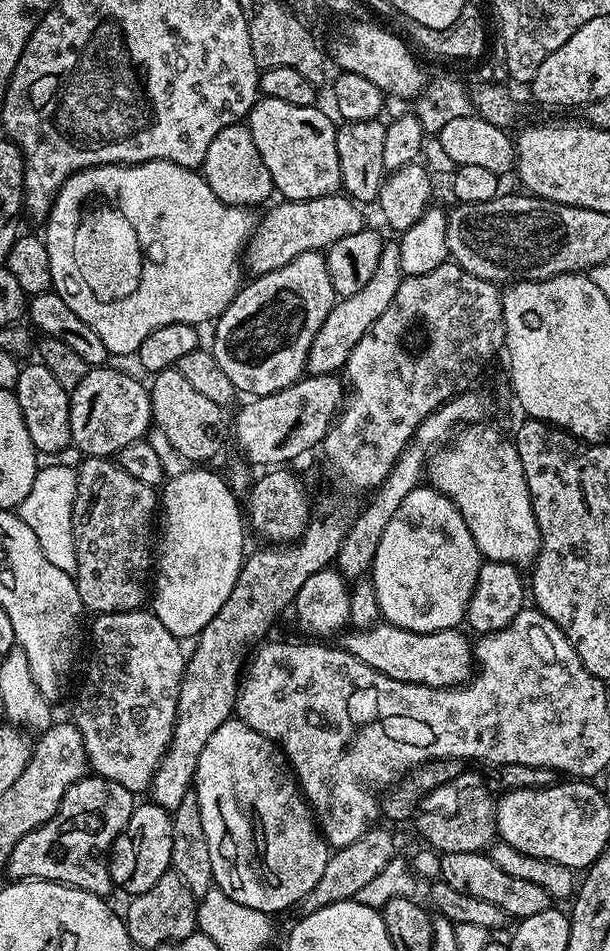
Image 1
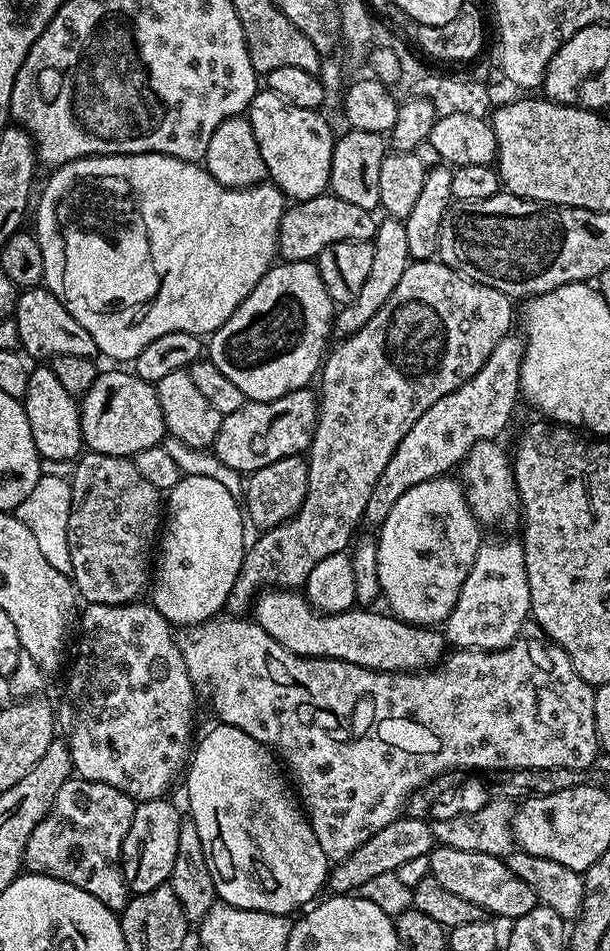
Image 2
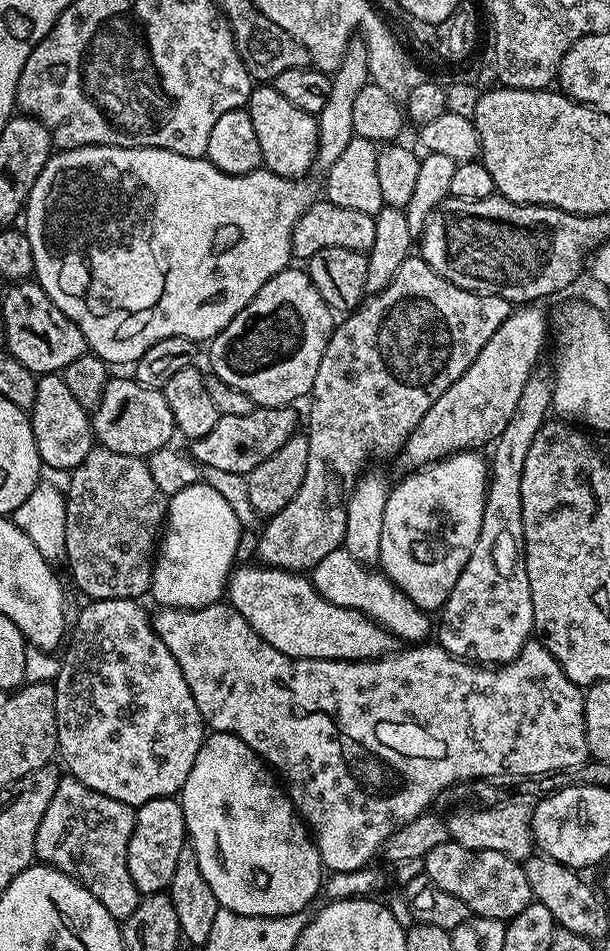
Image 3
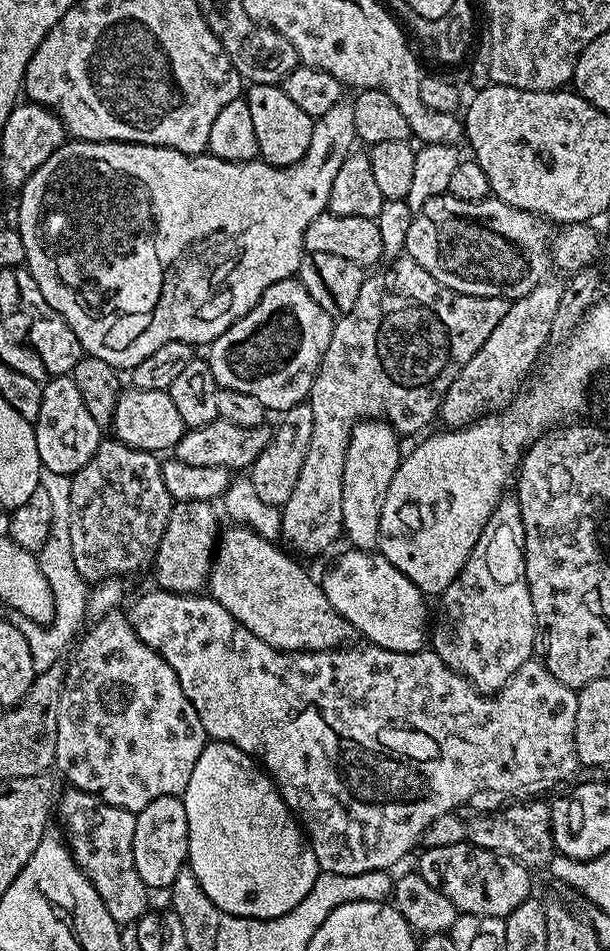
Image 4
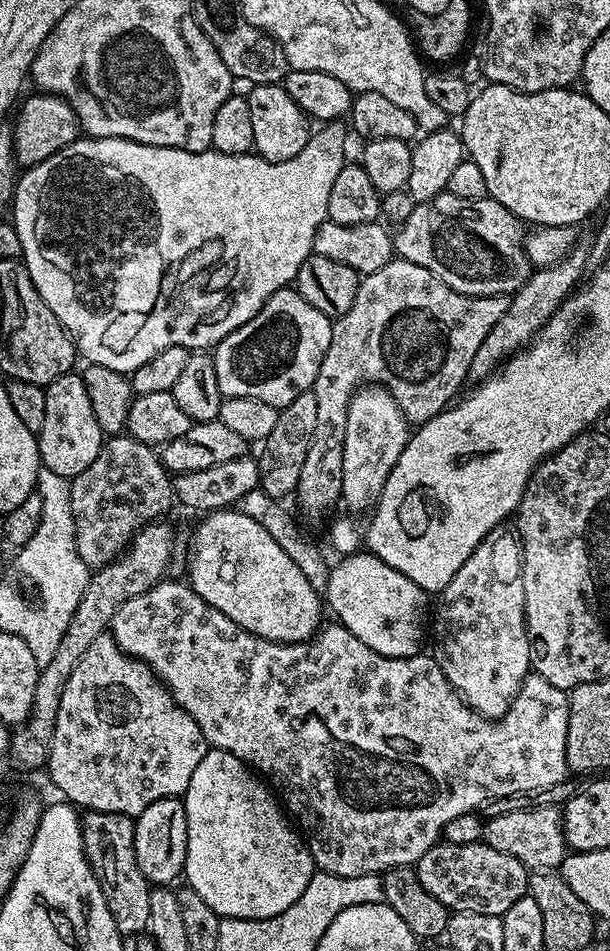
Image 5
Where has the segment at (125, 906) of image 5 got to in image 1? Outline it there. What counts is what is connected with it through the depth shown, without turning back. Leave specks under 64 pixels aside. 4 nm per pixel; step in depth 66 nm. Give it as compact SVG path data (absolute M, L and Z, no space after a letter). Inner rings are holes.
M89 774L74 782L56 813L14 846L8 859L7 879L53 880L55 884L68 884L95 896L111 897L114 885L108 857L118 834L130 822L133 804L133 792L104 776Z

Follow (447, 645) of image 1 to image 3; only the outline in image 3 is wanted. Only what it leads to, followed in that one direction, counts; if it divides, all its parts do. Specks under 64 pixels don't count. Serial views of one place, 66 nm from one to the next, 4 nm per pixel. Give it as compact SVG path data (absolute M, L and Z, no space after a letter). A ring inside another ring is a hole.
M259 562L242 564L233 567L232 575L228 578L227 603L238 614L242 614L248 625L266 643L274 646L274 650L295 660L378 660L397 651L398 640L391 632L375 620L369 620L364 612L346 606L334 606L334 602L322 598L307 575L287 572L285 568L270 568Z

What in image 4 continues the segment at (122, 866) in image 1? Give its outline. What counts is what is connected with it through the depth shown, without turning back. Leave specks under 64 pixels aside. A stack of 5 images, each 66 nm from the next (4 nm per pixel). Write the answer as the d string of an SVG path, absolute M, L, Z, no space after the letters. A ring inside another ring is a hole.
M179 796L154 798L150 806L136 813L134 826L134 870L150 890L171 889L174 878L186 866L188 858L188 823L186 806Z

